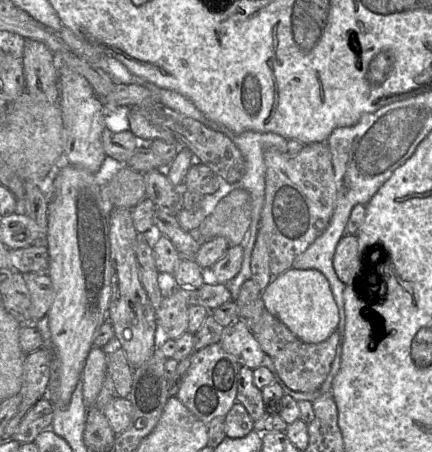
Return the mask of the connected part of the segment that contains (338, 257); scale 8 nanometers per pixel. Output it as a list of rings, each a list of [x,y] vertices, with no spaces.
[[[345,234],[339,240],[334,257],[333,267],[338,278],[346,285],[351,284],[359,270],[359,244],[356,235]]]

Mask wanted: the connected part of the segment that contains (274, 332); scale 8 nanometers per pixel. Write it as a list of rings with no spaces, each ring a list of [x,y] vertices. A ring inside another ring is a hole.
[[[264,308],[254,331],[251,331],[263,352],[270,356],[280,378],[288,388],[298,392],[312,392],[326,379],[339,343],[338,323],[330,336],[317,344],[299,340],[278,318]]]

